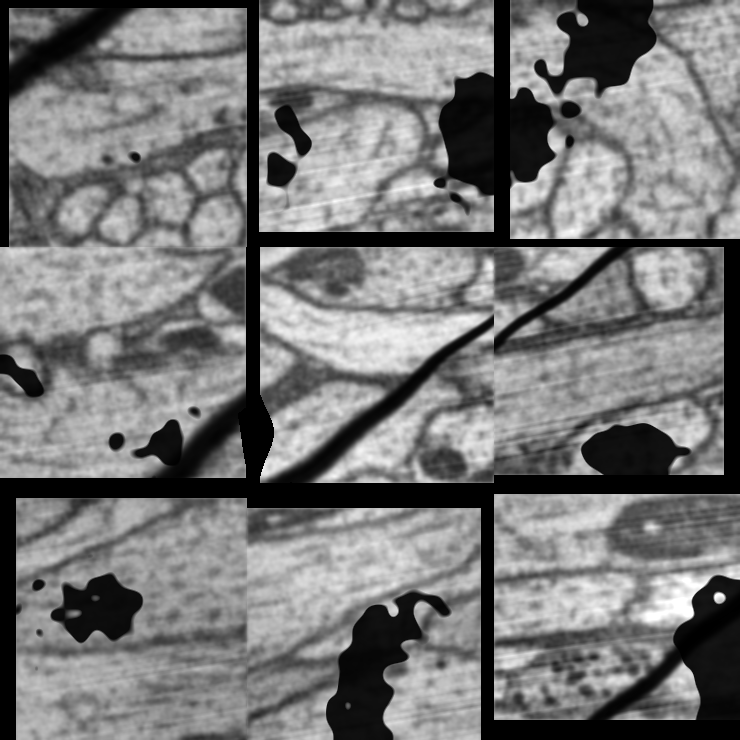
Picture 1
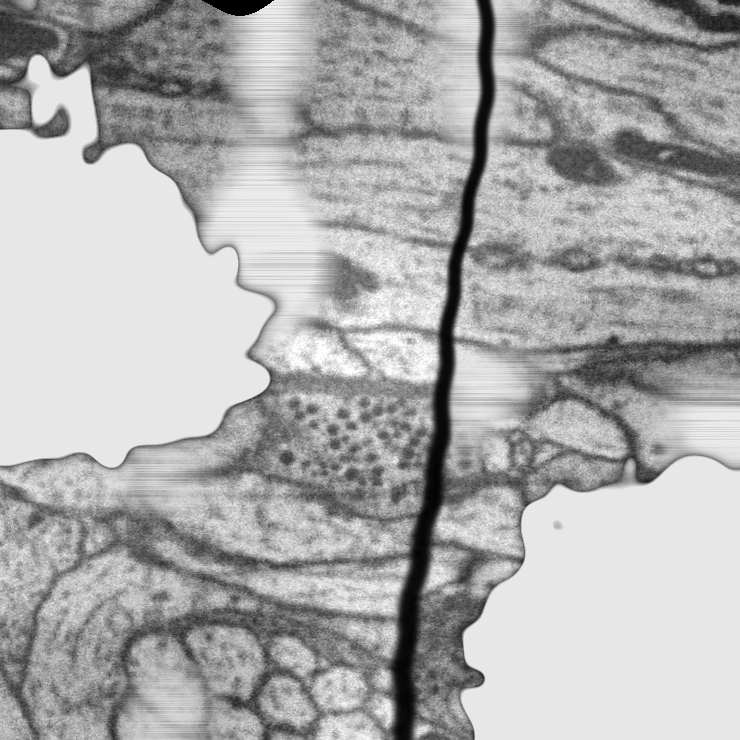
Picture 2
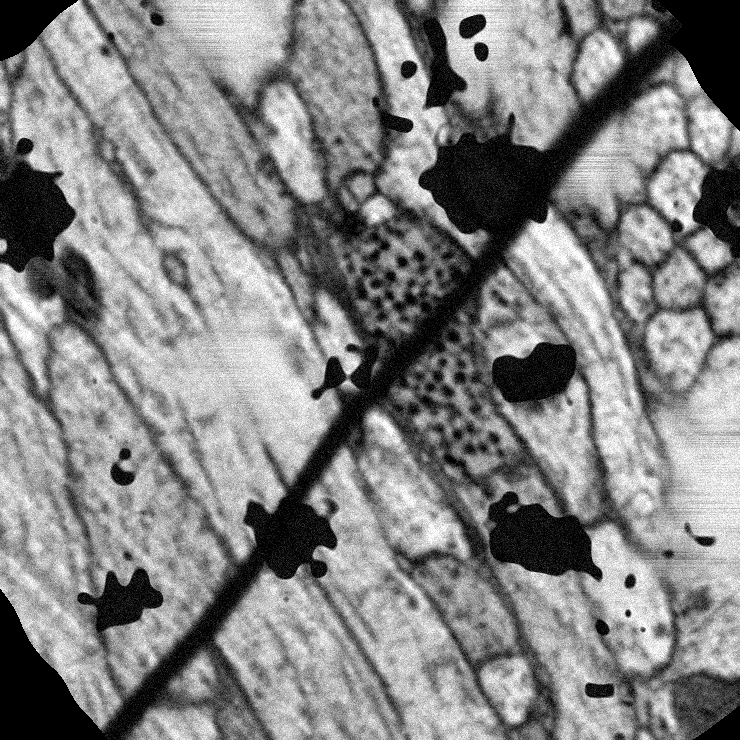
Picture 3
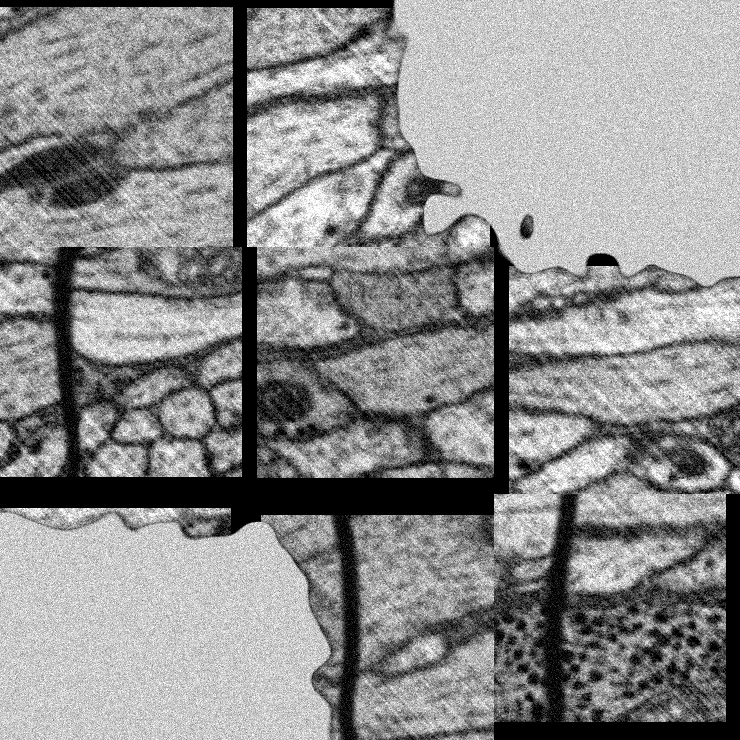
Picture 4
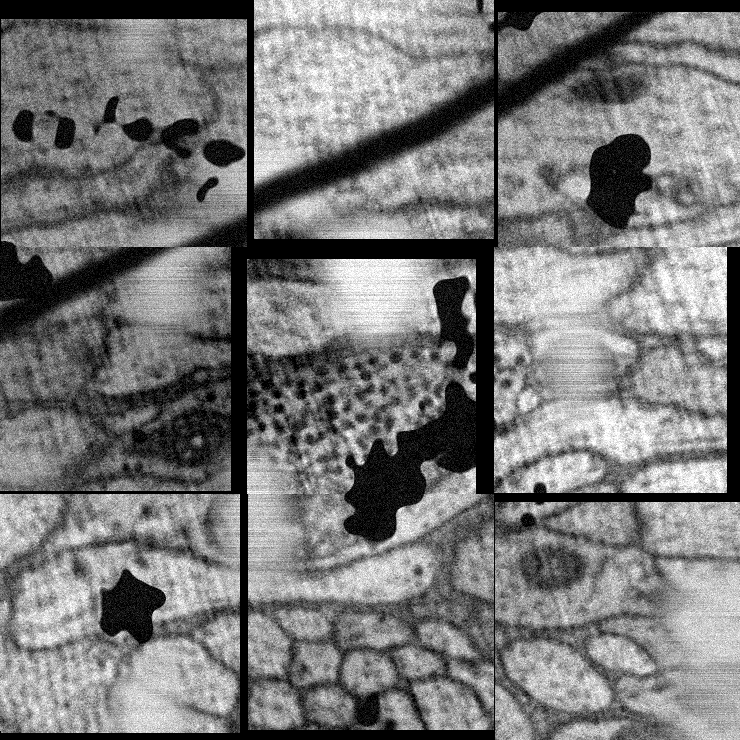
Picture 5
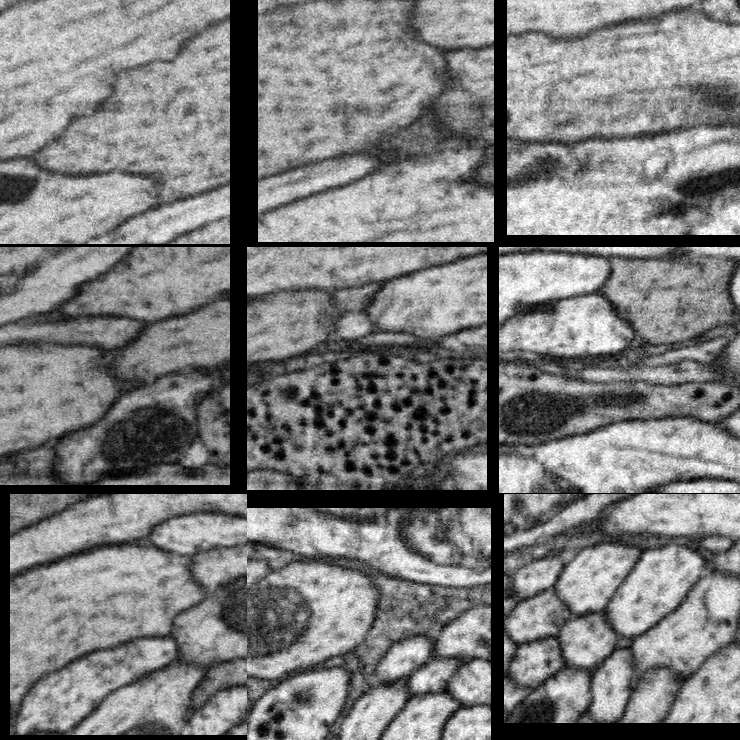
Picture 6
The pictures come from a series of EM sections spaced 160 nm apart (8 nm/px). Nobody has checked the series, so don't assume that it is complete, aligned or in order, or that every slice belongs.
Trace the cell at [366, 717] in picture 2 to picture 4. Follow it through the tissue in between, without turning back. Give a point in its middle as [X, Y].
[175, 465]

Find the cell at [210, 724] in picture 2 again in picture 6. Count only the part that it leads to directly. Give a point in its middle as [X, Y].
[584, 642]

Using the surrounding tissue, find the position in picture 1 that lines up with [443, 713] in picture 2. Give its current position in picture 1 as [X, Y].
[23, 215]

